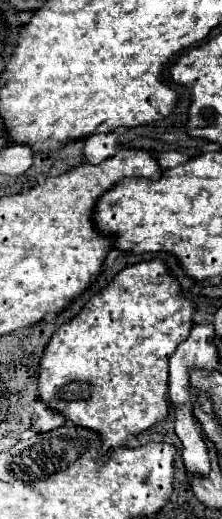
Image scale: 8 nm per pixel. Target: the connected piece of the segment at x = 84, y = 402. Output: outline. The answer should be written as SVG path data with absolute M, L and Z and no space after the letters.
M160 257L156 259L150 259L150 261L142 261L142 263L136 263L136 265L130 265L126 269L122 269L100 293L96 293L94 297L90 297L86 301L86 305L82 307L82 311L70 319L70 323L64 323L60 325L52 339L48 341L46 349L44 349L44 355L40 359L40 371L38 371L38 399L50 407L52 411L60 413L66 421L70 421L72 425L76 427L84 427L84 429L90 429L94 433L100 435L102 439L102 455L110 449L116 449L120 445L126 443L128 437L136 437L140 435L142 431L146 431L148 427L152 427L156 421L164 419L168 415L168 401L166 401L166 389L168 389L168 359L170 355L176 351L176 347L188 337L188 331L192 329L192 315L194 315L196 307L186 301L182 295L180 295L180 285L178 281L168 273L168 267L162 263Z

